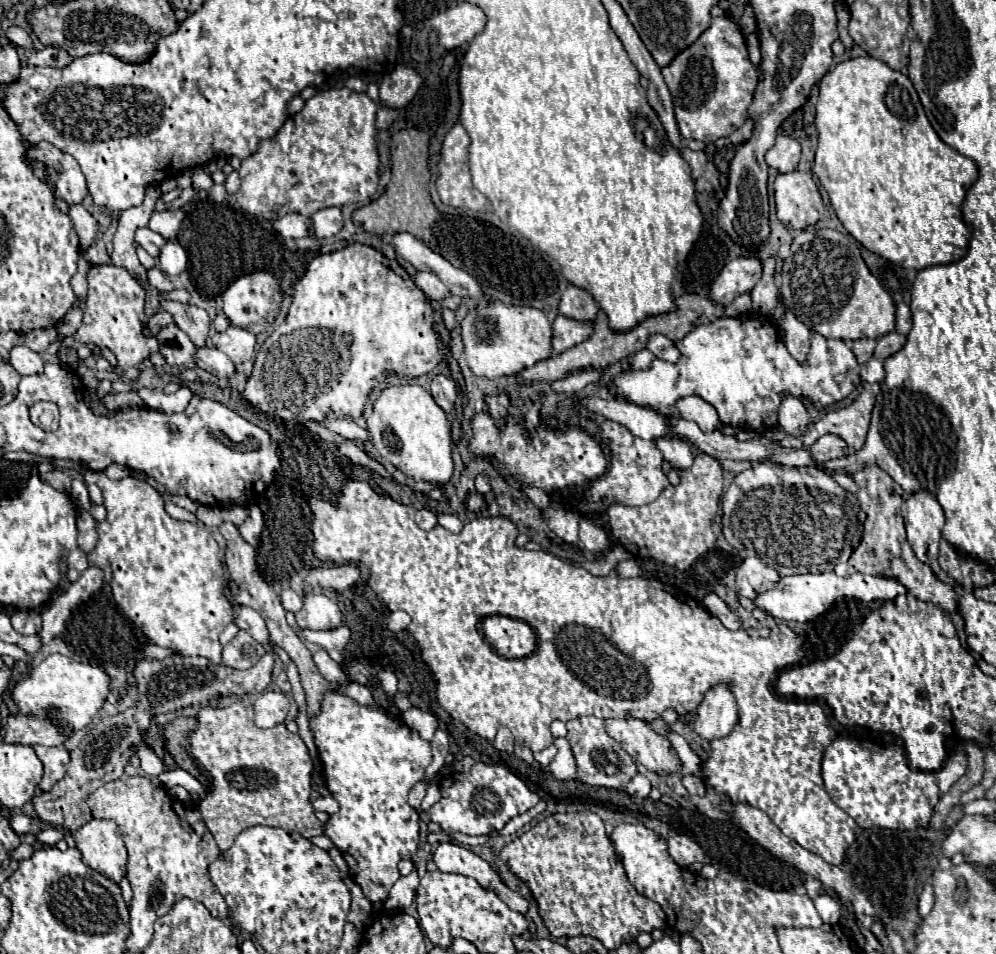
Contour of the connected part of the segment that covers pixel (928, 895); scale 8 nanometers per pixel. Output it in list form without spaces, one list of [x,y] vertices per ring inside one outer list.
[[[926,884],[920,898],[918,898],[920,916],[928,916],[930,910],[932,910],[932,904],[934,904],[934,888],[932,888],[932,884]]]

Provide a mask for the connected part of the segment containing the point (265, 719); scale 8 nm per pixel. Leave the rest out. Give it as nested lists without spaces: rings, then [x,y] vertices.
[[[268,690],[254,702],[254,722],[258,728],[274,728],[284,722],[288,708],[290,702],[280,690]]]

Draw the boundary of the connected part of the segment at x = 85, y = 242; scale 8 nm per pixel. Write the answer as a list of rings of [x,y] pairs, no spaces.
[[[72,206],[70,210],[68,210],[68,216],[70,216],[70,220],[72,220],[72,224],[74,224],[74,228],[76,228],[76,234],[78,234],[78,238],[80,238],[80,244],[82,244],[82,248],[88,248],[94,240],[96,240],[96,230],[98,230],[98,222],[96,222],[96,218],[84,208],[84,206]]]

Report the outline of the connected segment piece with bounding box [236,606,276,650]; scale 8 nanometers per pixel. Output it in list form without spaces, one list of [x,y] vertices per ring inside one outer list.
[[[244,606],[244,608],[240,610],[240,614],[236,616],[236,626],[242,628],[242,630],[246,630],[246,632],[248,632],[250,636],[254,636],[260,644],[268,644],[272,650],[276,650],[276,644],[272,644],[272,640],[270,640],[270,636],[268,636],[266,622],[264,622],[264,618],[262,618],[256,610]]]

